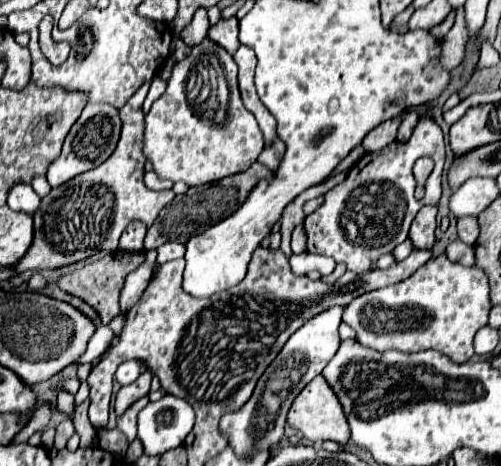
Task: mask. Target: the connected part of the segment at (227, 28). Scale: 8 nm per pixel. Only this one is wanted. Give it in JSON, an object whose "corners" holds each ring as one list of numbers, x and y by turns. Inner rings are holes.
{"corners":[[238,17,218,21,216,25,210,27,208,35,210,35,212,41,222,45,230,55,234,55,236,49,240,47,240,41,238,41]]}

